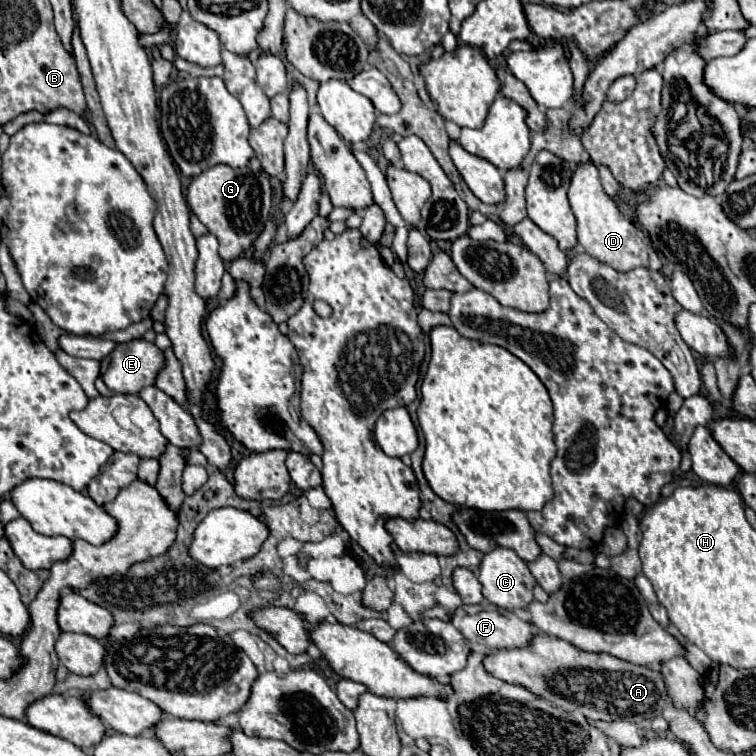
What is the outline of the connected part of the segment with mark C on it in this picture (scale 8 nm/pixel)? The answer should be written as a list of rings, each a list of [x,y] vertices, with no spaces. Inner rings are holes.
[[[495,547],[483,555],[479,565],[483,595],[497,607],[523,607],[533,599],[533,575],[519,555],[507,547]]]

